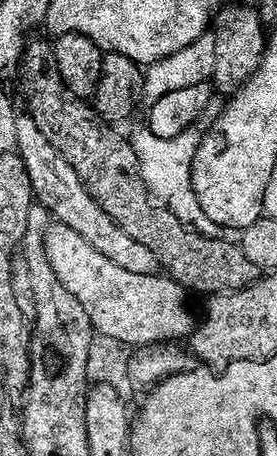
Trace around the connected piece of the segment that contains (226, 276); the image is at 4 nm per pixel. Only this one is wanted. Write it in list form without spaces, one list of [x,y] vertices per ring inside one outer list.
[[[31,38],[24,44],[23,53],[17,66],[17,74],[21,81],[21,89],[27,105],[26,112],[40,128],[41,135],[60,151],[63,158],[83,181],[86,189],[93,199],[97,199],[98,205],[109,215],[115,223],[127,235],[137,240],[137,243],[149,247],[153,255],[159,260],[159,268],[168,277],[182,285],[184,289],[192,294],[203,293],[202,295],[214,295],[229,289],[244,289],[245,286],[258,281],[261,271],[253,264],[243,250],[242,244],[226,241],[223,235],[210,237],[201,235],[195,229],[184,225],[173,211],[169,211],[166,205],[160,203],[156,198],[150,196],[150,190],[143,181],[139,172],[139,165],[128,136],[123,137],[110,122],[104,120],[94,106],[83,97],[74,95],[73,91],[65,87],[61,73],[57,68],[57,61],[54,53],[54,46],[48,39]]]

